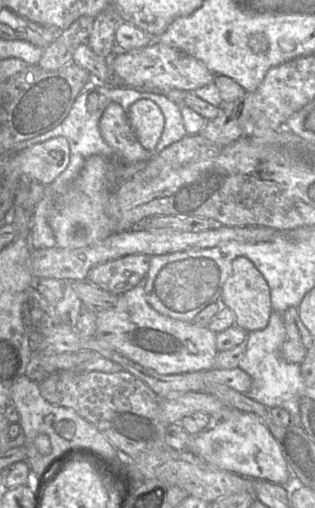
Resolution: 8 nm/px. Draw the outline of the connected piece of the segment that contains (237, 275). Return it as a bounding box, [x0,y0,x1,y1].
[220,257,273,333]

